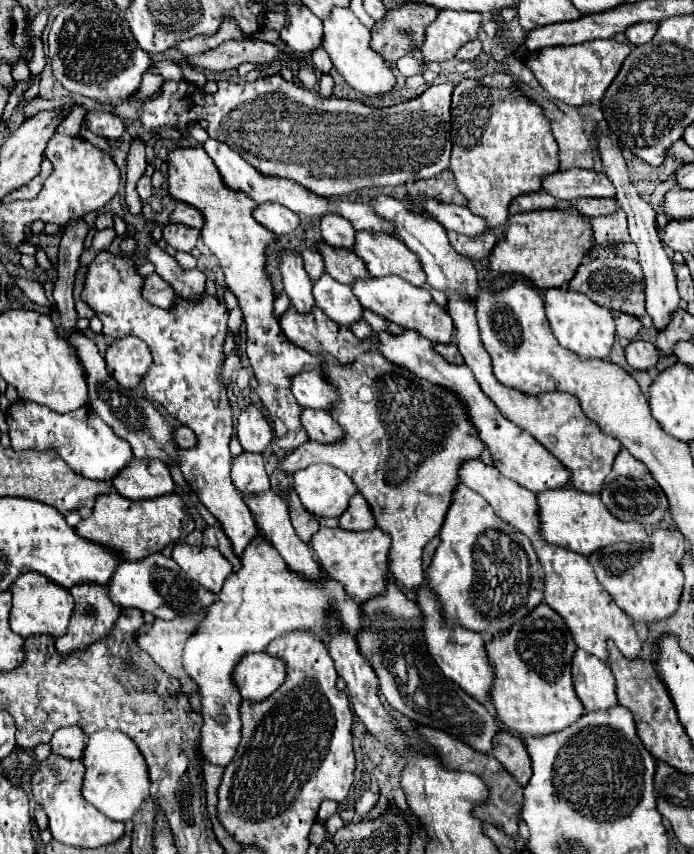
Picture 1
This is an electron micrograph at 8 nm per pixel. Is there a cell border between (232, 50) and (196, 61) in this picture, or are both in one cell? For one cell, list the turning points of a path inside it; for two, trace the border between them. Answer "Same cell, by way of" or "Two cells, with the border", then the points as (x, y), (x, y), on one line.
Same cell, by way of (214, 56)

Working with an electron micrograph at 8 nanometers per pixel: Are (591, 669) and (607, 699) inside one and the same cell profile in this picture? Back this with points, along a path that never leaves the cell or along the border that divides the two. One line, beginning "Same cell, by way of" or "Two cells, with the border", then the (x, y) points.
Same cell, by way of (599, 685)

